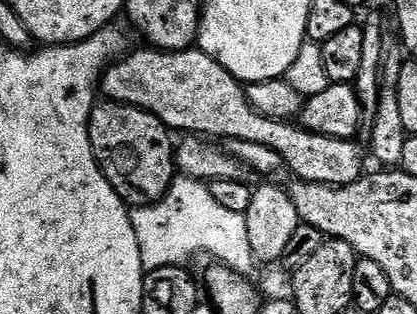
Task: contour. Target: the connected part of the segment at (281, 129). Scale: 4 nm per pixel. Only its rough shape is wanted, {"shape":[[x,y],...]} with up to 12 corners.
{"shape":[[132,50],[113,103],[172,132],[253,141],[305,183],[364,174],[358,142],[272,121],[205,52]]}

